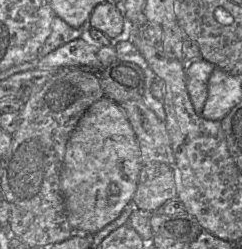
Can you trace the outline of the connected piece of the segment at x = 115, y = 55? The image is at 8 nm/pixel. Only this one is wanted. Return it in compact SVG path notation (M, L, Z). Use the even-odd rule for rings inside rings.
M81 37L58 47L42 58L38 58L36 61L36 68L48 70L62 69L65 67L80 67L89 69L95 73L100 73L117 59L135 63L141 68L144 74L143 100L146 106L151 109L160 120L165 122L166 113L163 102L159 99L156 99L151 93L151 85L156 75L149 67L148 63L141 55L137 47L131 41L114 41L113 44L102 45L92 40L90 37Z

